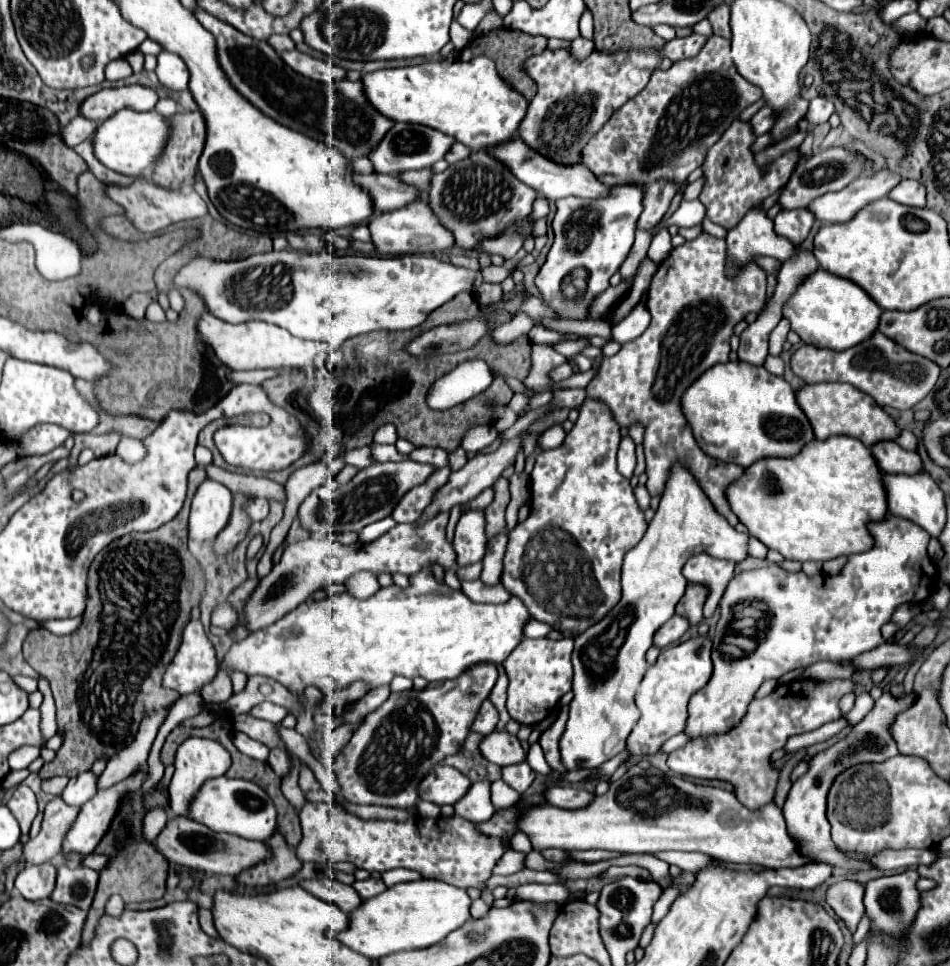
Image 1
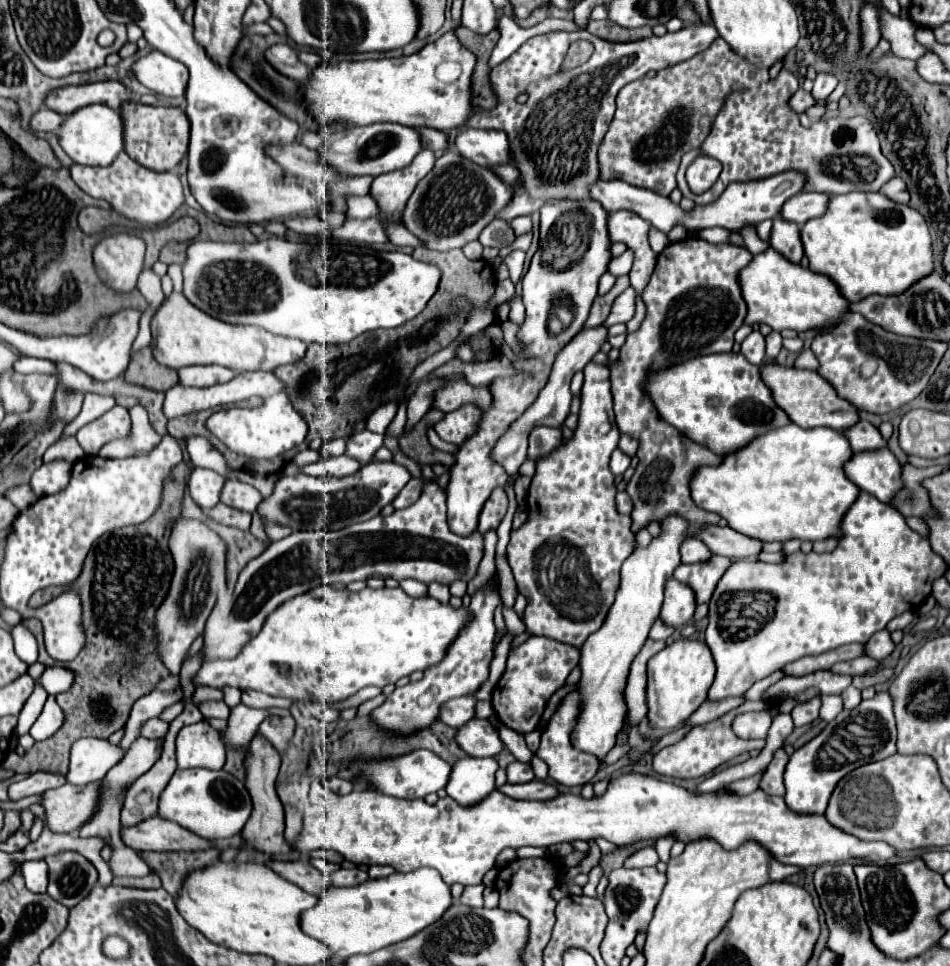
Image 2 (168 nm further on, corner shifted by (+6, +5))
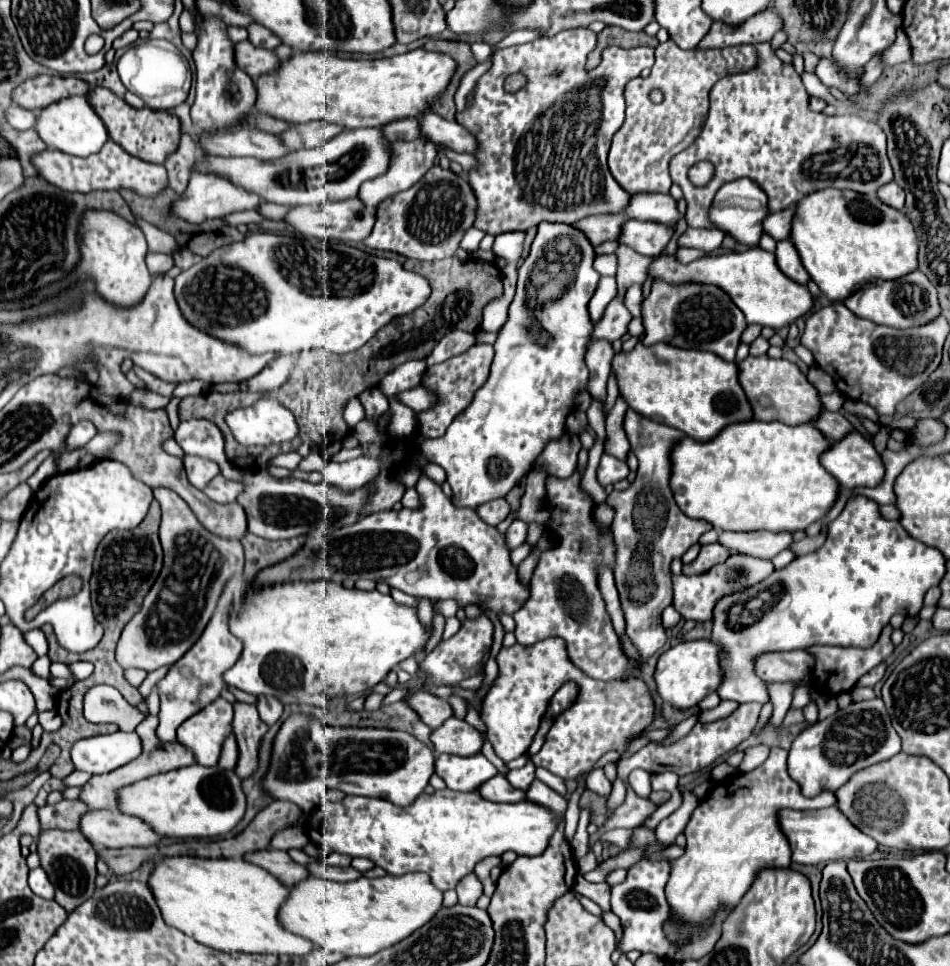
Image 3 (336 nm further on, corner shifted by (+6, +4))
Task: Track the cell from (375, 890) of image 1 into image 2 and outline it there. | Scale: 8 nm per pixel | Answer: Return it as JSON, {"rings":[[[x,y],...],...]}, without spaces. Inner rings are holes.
{"rings":[[[339,868],[339,870],[331,872],[331,876],[329,876],[333,886],[353,886],[353,884],[357,886],[357,884],[365,882],[367,878],[369,878],[367,872],[361,868]]]}

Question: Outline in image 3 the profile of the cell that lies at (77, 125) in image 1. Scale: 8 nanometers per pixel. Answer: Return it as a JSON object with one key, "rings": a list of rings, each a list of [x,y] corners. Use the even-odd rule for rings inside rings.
{"rings":[[[11,105],[7,109],[7,123],[19,131],[25,131],[25,129],[33,129],[35,123],[37,123],[37,113],[29,111],[29,109],[23,109],[19,105]]]}

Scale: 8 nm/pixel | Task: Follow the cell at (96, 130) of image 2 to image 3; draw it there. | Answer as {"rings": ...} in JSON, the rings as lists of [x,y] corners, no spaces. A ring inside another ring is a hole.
{"rings":[[[71,97],[65,101],[59,101],[57,105],[49,105],[49,109],[43,109],[37,119],[37,133],[47,143],[49,149],[57,149],[61,153],[69,153],[75,157],[89,157],[103,149],[103,145],[109,141],[109,133],[101,117],[97,117],[95,109],[91,107],[85,97]]]}

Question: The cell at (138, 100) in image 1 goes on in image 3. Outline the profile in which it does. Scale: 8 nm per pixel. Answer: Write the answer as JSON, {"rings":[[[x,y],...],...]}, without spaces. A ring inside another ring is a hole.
{"rings":[[[33,77],[13,93],[13,101],[25,109],[41,111],[49,107],[51,103],[57,103],[67,97],[89,97],[91,85],[87,81],[81,81],[77,77]]]}

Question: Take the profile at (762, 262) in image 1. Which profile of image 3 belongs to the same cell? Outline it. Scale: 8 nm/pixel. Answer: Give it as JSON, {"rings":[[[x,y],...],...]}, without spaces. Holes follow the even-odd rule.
{"rings":[[[689,227],[683,235],[679,235],[677,245],[713,251],[715,247],[721,247],[723,237],[725,237],[725,233],[719,231],[719,229],[693,229],[693,227]]]}

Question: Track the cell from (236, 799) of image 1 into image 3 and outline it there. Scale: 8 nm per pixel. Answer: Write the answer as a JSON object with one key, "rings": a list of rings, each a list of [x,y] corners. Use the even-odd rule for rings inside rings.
{"rings":[[[191,765],[121,789],[121,811],[153,825],[165,837],[203,839],[229,833],[245,815],[245,793],[235,771]]]}

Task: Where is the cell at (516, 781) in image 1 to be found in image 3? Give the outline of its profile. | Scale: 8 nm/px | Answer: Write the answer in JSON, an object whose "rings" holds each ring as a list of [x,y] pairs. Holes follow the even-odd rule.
{"rings":[[[531,759],[527,761],[525,767],[507,773],[507,781],[509,781],[513,787],[517,787],[517,789],[527,789],[529,781],[533,781],[533,779],[535,779],[535,765],[533,765]]]}

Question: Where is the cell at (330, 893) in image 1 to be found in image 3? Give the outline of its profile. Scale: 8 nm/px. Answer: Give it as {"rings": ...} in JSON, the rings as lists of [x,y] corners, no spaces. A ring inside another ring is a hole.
{"rings":[[[263,849],[263,851],[255,851],[251,855],[245,855],[245,859],[249,863],[255,863],[259,867],[263,867],[265,871],[269,871],[273,877],[277,877],[277,881],[281,881],[285,887],[293,887],[299,881],[305,881],[307,877],[311,877],[309,869],[295,863],[287,851],[273,851],[273,849]]]}

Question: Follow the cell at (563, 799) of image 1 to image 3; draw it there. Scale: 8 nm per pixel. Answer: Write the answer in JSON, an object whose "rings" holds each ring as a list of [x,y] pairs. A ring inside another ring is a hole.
{"rings":[[[497,775],[491,781],[487,781],[485,785],[481,785],[479,793],[489,801],[503,801],[503,803],[517,803],[517,801],[527,799],[527,793],[509,785],[505,775]]]}

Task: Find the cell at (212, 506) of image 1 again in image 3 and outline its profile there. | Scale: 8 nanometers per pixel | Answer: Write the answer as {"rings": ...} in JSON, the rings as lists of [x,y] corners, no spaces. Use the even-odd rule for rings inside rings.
{"rings":[[[185,455],[183,463],[185,463],[185,471],[187,471],[189,483],[195,485],[197,489],[205,489],[209,485],[209,481],[219,475],[219,467],[209,459]]]}

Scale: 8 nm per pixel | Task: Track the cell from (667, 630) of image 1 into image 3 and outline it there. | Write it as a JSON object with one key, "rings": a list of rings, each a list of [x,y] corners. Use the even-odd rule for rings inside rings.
{"rings":[[[731,553],[729,561],[717,565],[717,569],[711,569],[705,575],[691,575],[691,577],[671,575],[671,581],[673,581],[673,607],[681,613],[683,619],[709,621],[713,617],[713,605],[715,605],[717,597],[723,597],[725,593],[731,593],[733,589],[745,589],[749,585],[755,585],[755,581],[765,579],[769,573],[773,573],[773,563],[771,561]]]}

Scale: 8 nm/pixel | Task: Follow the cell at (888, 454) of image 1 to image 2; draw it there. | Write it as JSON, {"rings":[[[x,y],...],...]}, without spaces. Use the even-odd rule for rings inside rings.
{"rings":[[[859,420],[859,424],[853,424],[851,428],[845,428],[843,436],[851,442],[853,452],[863,452],[863,450],[869,450],[869,448],[877,450],[877,448],[887,446],[887,440],[881,438],[879,430],[865,420]]]}

